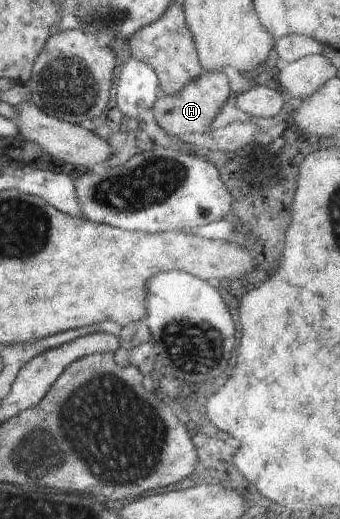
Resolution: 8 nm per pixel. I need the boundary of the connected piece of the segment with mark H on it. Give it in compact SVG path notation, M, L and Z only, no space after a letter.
M204 72L199 78L189 82L179 94L161 95L154 104L152 121L156 121L158 126L175 140L179 140L182 134L201 134L209 130L209 124L221 112L231 93L231 86L224 72Z

